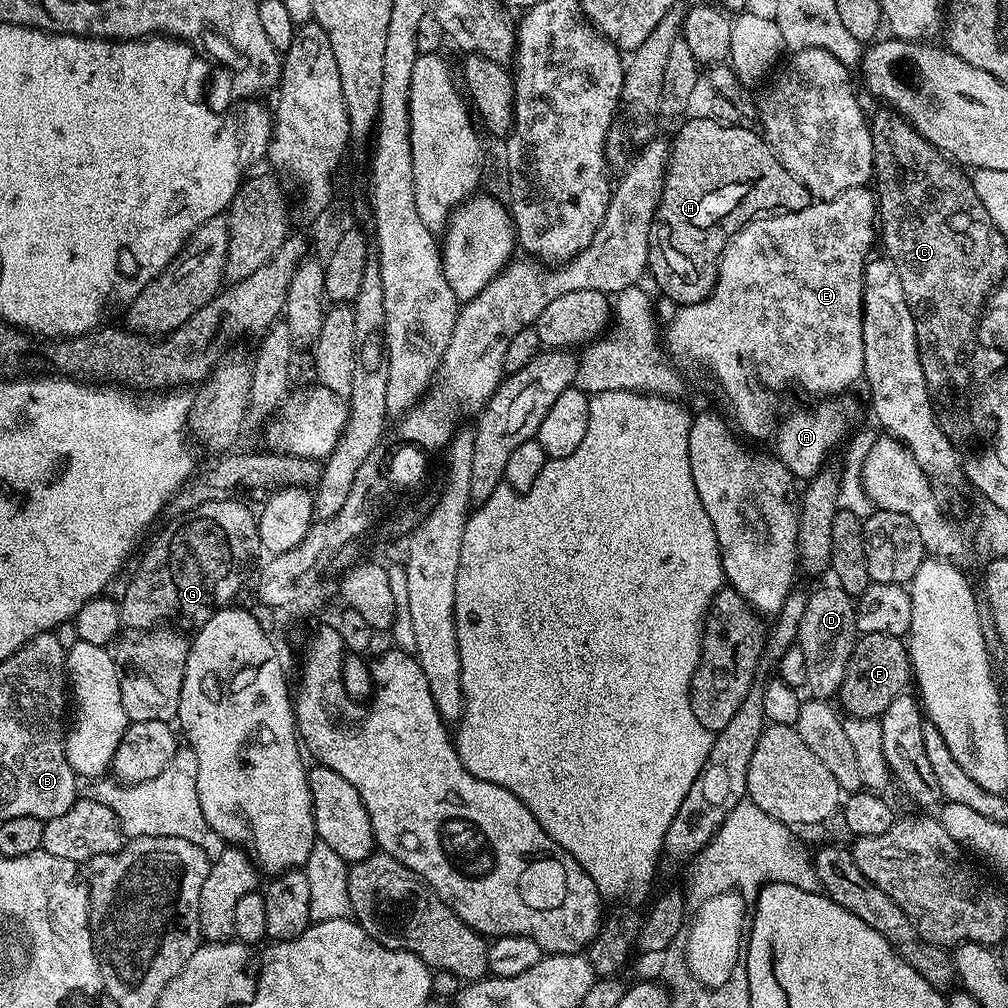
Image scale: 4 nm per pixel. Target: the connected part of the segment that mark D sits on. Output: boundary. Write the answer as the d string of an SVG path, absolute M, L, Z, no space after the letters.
M839 586L820 588L806 602L796 644L802 650L808 675L807 691L815 699L831 701L839 693L846 678L846 666L858 639L856 630L856 601Z

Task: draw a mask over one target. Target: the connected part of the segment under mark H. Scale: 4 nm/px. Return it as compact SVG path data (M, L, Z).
M711 115L696 116L693 120L688 120L676 132L676 137L670 140L670 155L668 158L668 167L664 170L664 189L660 195L660 204L656 208L656 218L654 221L654 244L658 249L660 247L660 260L653 259L650 264L650 276L656 279L656 284L676 303L676 306L685 304L697 304L702 302L714 290L716 279L720 273L720 256L726 250L730 238L744 225L749 224L751 220L757 219L761 214L772 214L777 210L782 212L797 212L805 206L813 203L814 197L808 193L806 186L778 162L774 150L765 142L763 135L759 131L751 132L745 126L734 124L720 124L717 120L712 119Z

